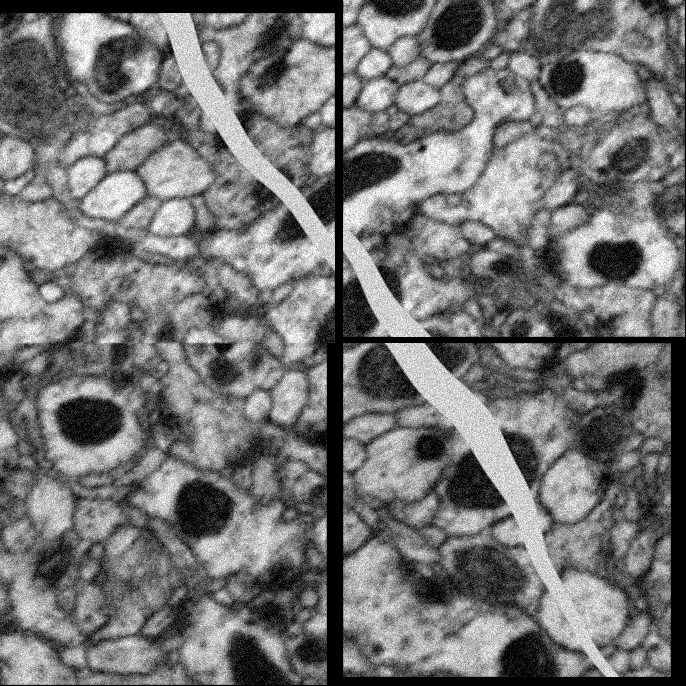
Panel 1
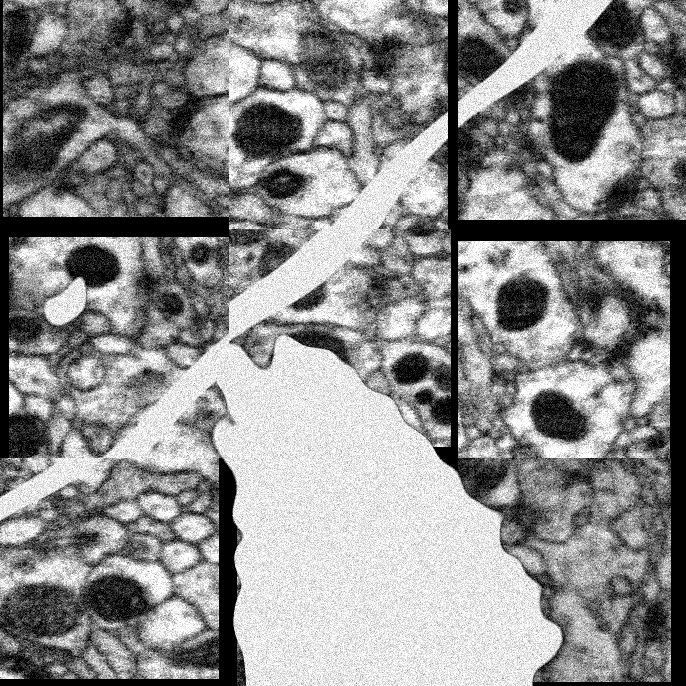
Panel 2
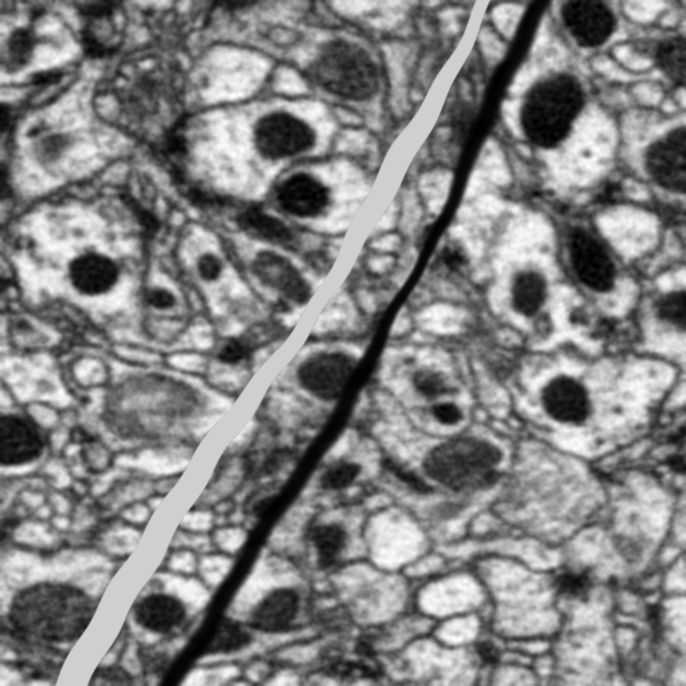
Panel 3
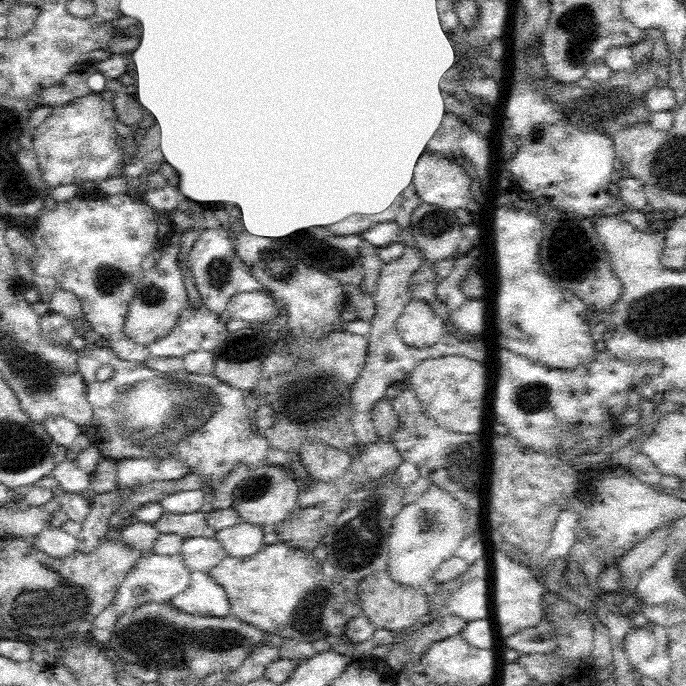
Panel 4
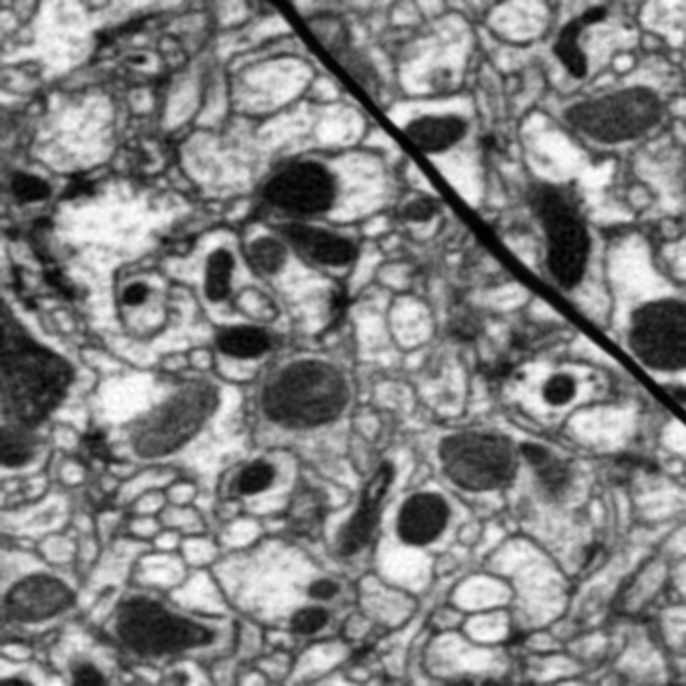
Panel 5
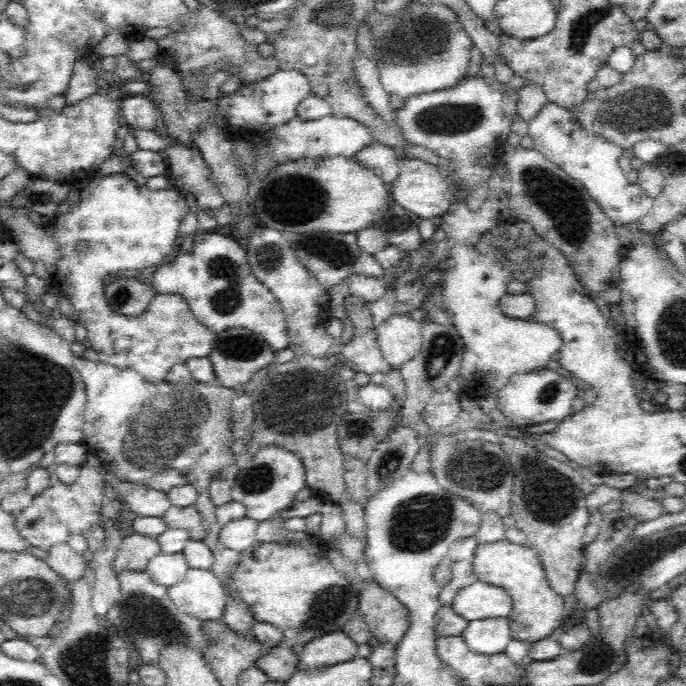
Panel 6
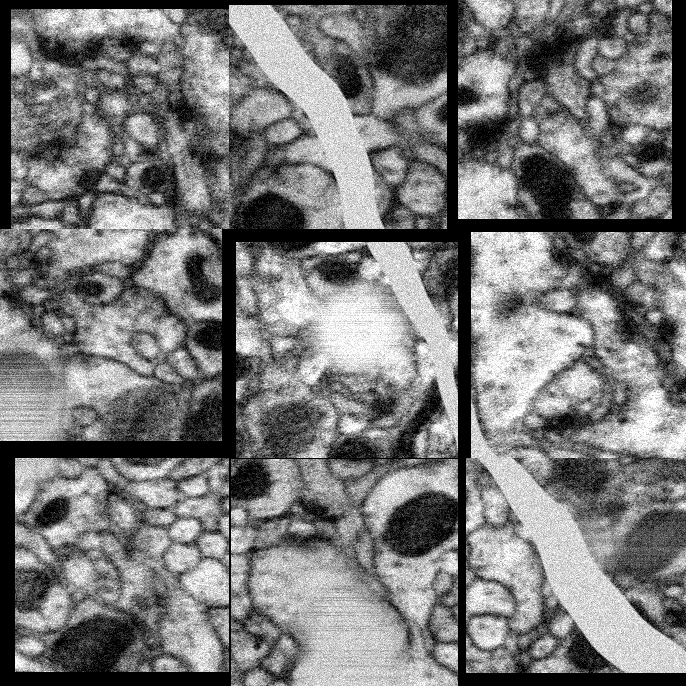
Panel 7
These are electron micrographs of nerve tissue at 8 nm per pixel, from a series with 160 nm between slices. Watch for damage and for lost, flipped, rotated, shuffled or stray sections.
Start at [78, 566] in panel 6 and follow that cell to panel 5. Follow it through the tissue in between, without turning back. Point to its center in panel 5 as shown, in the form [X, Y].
[58, 550]

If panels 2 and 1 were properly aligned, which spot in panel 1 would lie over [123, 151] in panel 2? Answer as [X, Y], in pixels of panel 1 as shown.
[612, 353]

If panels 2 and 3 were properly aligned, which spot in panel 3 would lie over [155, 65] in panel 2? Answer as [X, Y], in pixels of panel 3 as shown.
[150, 78]

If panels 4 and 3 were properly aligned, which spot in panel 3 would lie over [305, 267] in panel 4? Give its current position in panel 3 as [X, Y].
[299, 270]

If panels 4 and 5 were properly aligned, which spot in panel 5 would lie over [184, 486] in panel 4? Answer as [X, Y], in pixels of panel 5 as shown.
[178, 481]

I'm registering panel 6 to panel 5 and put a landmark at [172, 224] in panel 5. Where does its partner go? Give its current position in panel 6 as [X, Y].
[167, 229]

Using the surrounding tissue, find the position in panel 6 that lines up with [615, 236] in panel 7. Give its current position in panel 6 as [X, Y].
[595, 238]

